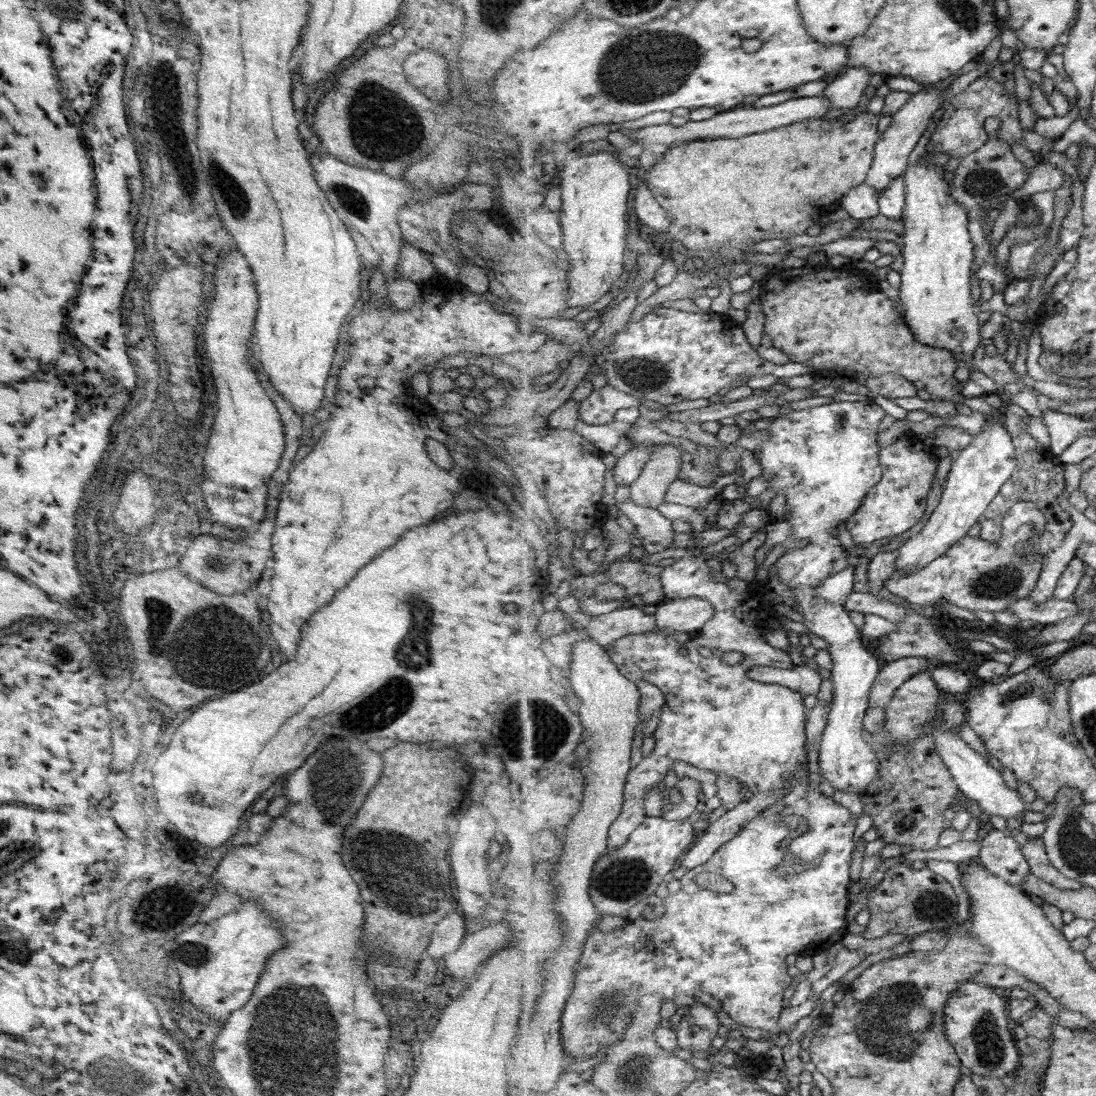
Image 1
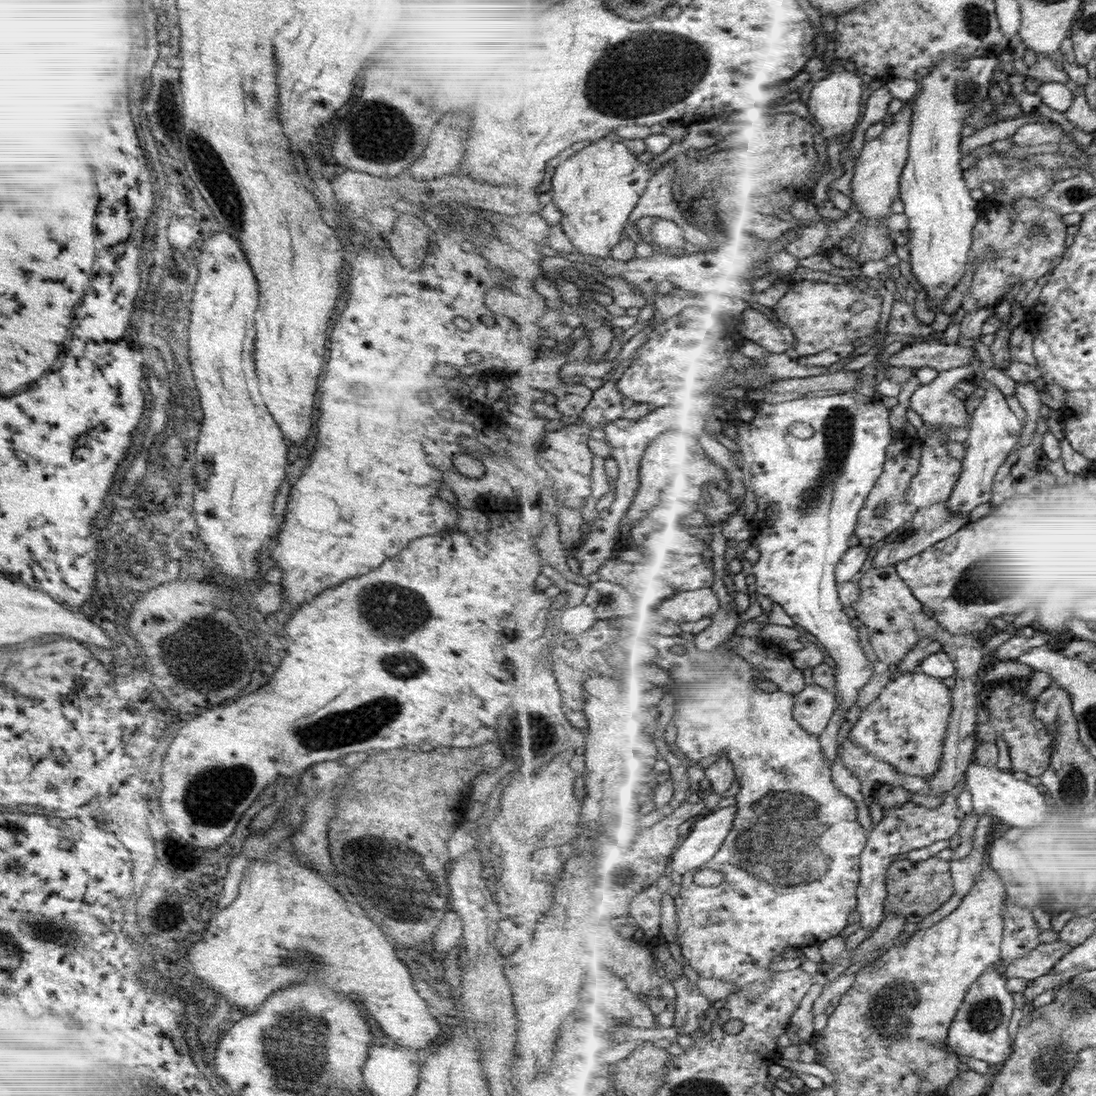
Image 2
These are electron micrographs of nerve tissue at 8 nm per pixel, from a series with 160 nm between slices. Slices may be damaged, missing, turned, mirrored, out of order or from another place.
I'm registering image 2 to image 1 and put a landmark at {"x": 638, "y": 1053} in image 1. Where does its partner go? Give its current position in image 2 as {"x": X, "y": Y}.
{"x": 639, "y": 1046}

